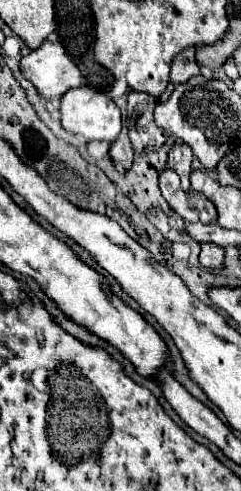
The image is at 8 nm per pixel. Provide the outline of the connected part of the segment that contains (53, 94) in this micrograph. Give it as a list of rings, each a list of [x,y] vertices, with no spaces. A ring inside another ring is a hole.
[[[45,41],[39,49],[21,59],[19,69],[23,77],[29,79],[37,93],[47,101],[53,101],[67,89],[81,85],[81,71],[67,57],[61,43]]]

